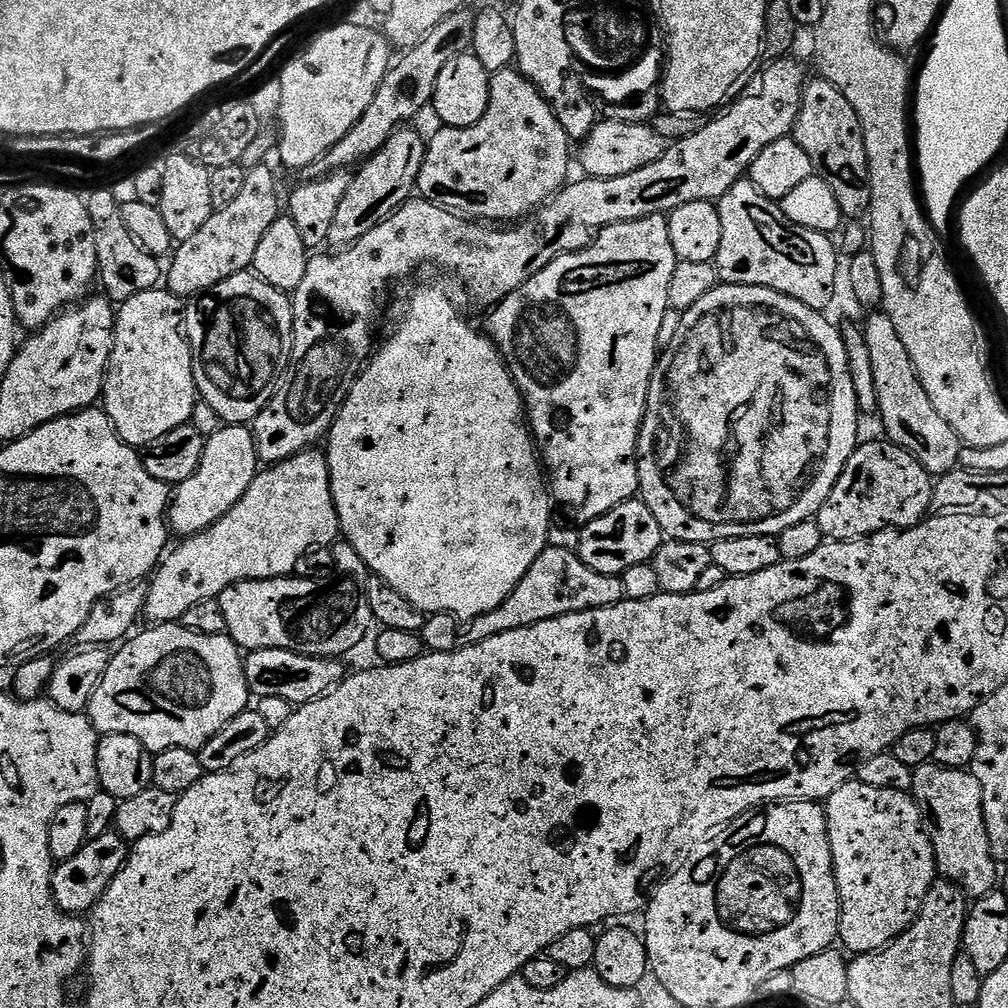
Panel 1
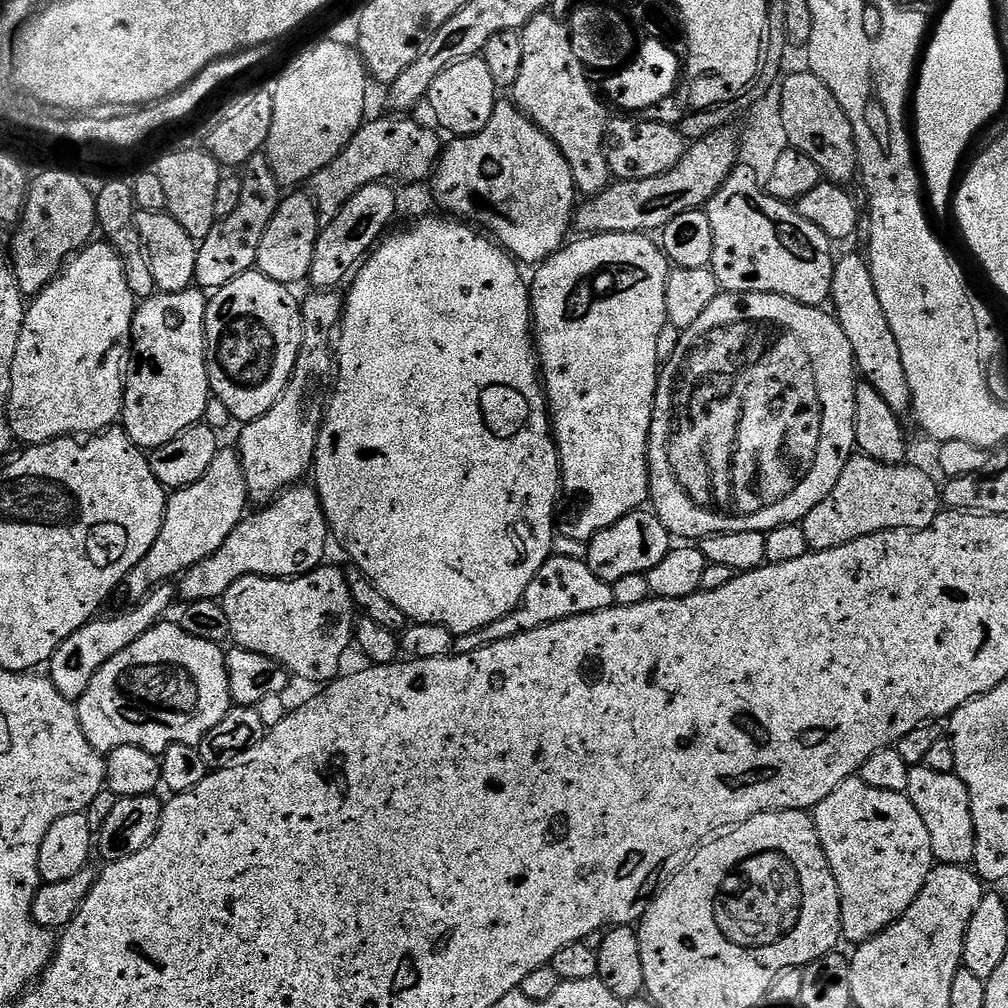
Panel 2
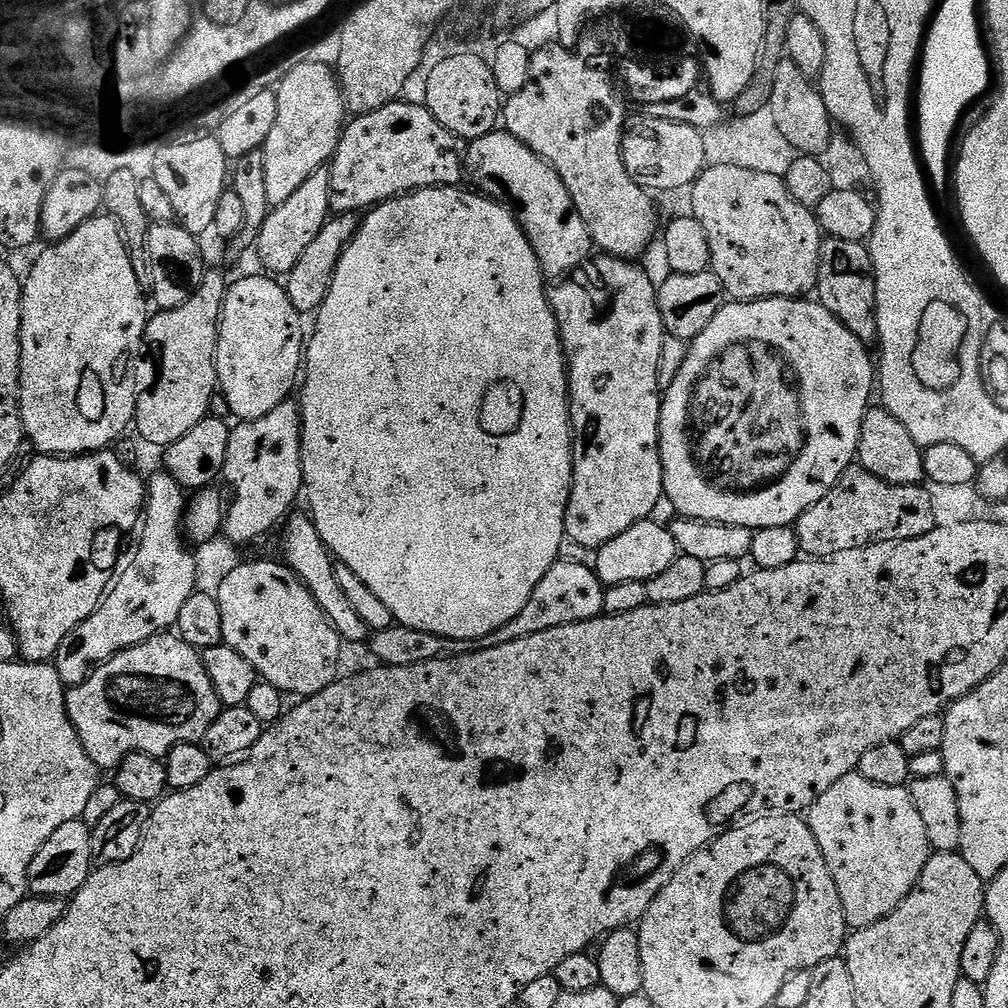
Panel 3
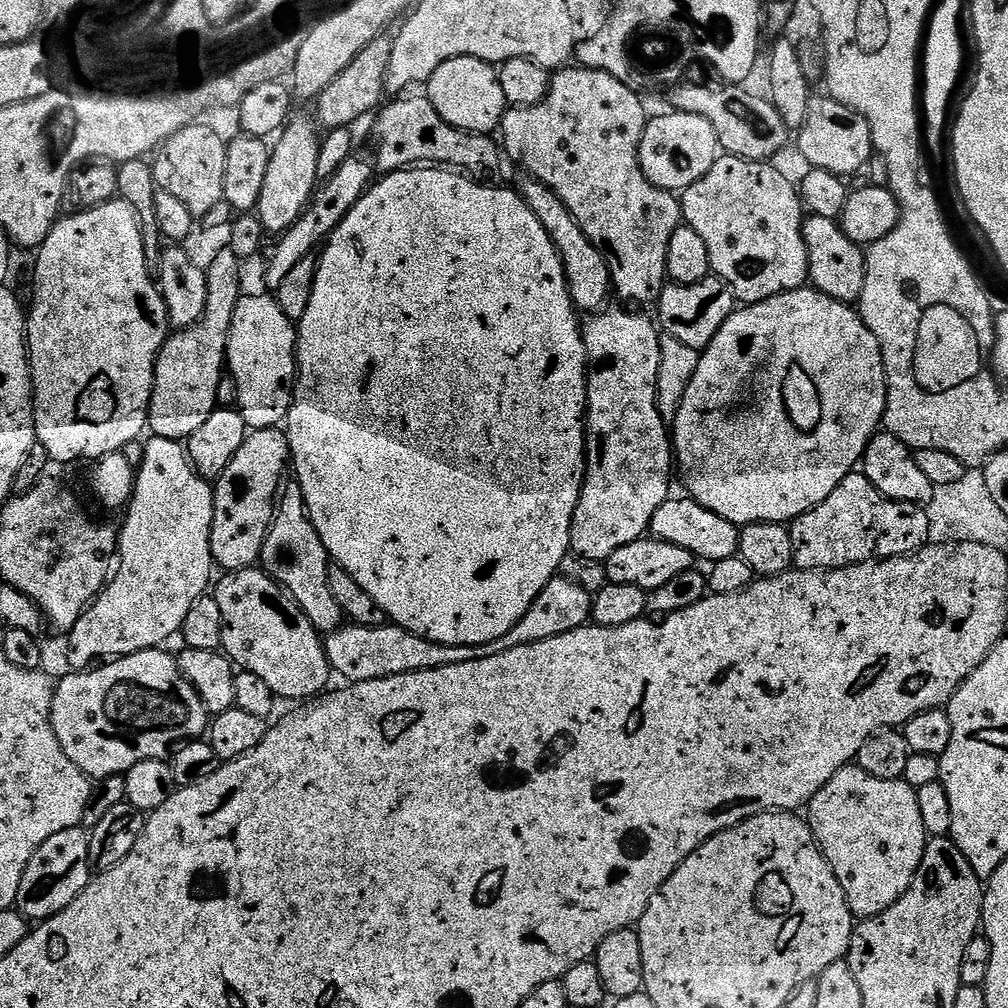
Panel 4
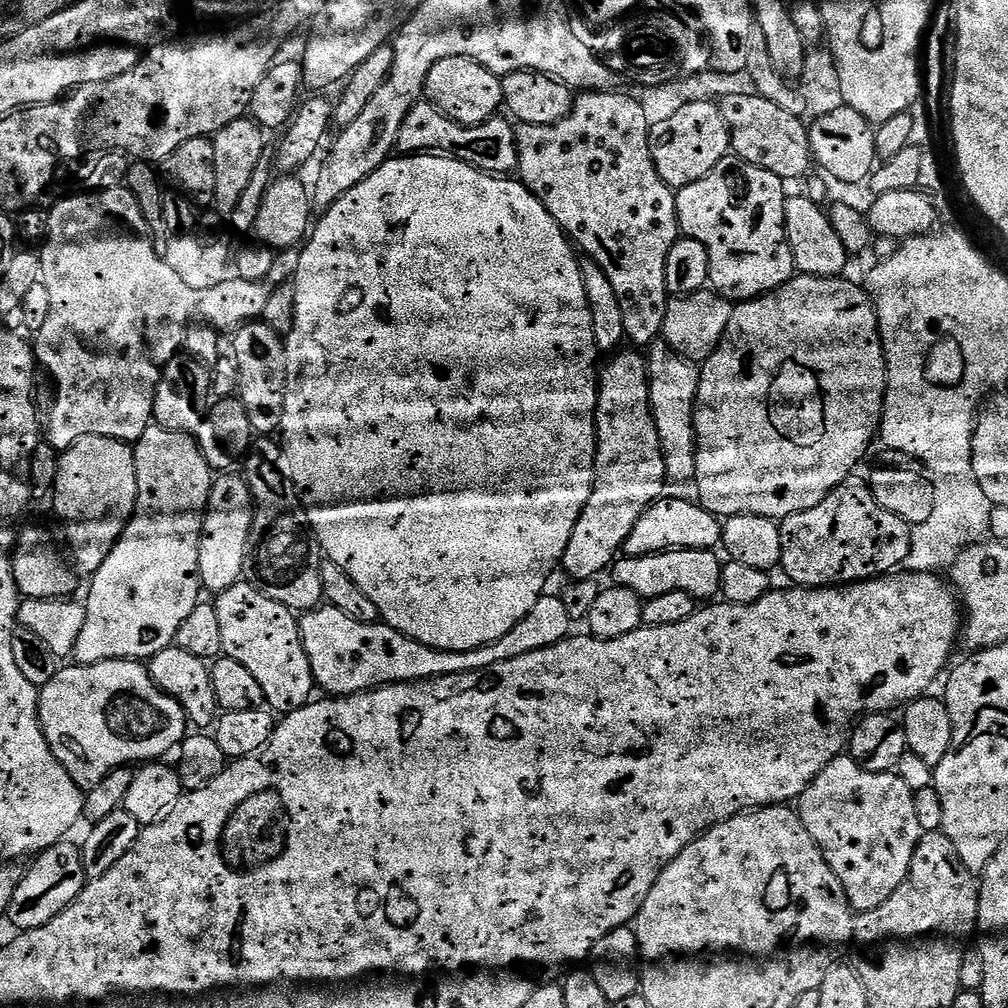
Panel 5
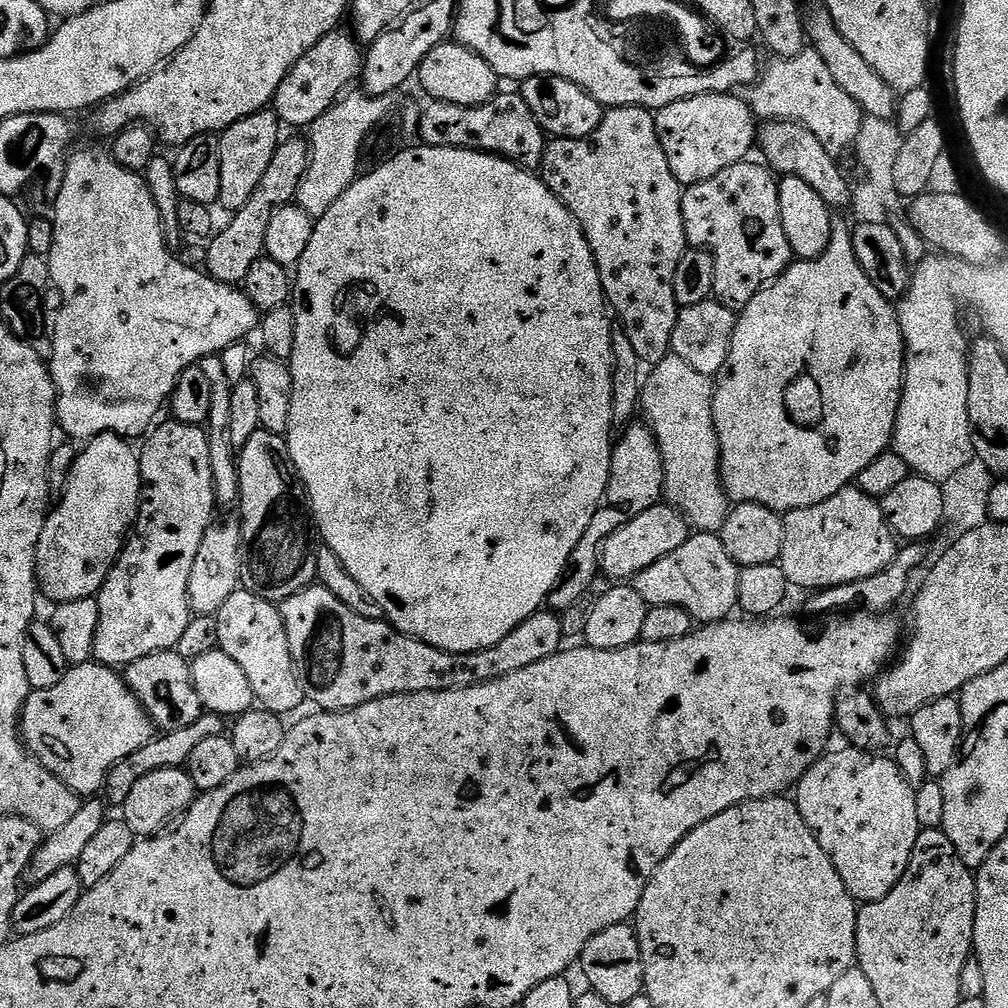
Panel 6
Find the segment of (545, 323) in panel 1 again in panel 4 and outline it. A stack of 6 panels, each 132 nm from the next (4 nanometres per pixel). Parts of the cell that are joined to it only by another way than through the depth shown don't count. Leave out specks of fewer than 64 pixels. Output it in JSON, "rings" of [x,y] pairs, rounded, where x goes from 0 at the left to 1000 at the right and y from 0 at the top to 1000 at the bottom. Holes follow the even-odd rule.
{"rings":[[[604,305],[590,312],[584,313],[578,318],[579,342],[583,352],[583,412],[579,419],[579,439],[581,441],[581,459],[579,462],[579,485],[575,487],[573,502],[569,506],[567,515],[567,543],[566,547],[577,555],[587,555],[601,558],[609,546],[617,546],[617,542],[625,542],[625,538],[640,535],[641,529],[647,523],[647,515],[653,507],[653,502],[665,494],[663,488],[667,484],[667,472],[669,476],[669,445],[665,432],[664,422],[657,415],[655,403],[651,400],[651,384],[653,383],[653,367],[655,366],[655,334],[656,326],[652,324],[643,313],[638,313],[638,309],[623,308],[618,310],[615,306]]]}

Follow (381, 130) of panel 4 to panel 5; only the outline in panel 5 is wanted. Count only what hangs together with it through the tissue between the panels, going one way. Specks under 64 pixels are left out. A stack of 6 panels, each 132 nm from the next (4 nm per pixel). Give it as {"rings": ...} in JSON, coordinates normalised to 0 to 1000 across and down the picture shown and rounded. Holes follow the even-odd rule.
{"rings":[[[428,101],[411,104],[399,129],[395,133],[394,148],[401,153],[447,153],[480,171],[508,173],[516,165],[516,149],[512,140],[512,127],[504,117],[489,117],[481,123],[455,123]]]}

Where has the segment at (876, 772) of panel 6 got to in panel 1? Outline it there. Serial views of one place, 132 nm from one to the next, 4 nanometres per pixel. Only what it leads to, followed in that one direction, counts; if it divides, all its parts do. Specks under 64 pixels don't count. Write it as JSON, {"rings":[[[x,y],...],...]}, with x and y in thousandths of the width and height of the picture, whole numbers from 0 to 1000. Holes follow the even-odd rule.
{"rings":[[[851,773],[840,774],[817,798],[823,827],[823,847],[833,888],[833,924],[831,933],[842,945],[871,944],[890,933],[908,913],[919,895],[919,887],[930,876],[927,839],[917,821],[913,802],[902,787],[870,784]]]}

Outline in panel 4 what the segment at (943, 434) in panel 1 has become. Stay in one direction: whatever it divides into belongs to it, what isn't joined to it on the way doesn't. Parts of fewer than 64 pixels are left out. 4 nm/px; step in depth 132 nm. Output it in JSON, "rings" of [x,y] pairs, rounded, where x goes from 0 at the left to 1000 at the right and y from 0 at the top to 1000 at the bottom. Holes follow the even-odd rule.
{"rings":[[[803,213],[798,220],[798,239],[802,249],[802,277],[805,285],[811,286],[815,292],[827,296],[836,302],[848,303],[855,292],[855,284],[859,284],[859,250],[856,245],[843,236],[833,226],[832,221],[823,216]]]}

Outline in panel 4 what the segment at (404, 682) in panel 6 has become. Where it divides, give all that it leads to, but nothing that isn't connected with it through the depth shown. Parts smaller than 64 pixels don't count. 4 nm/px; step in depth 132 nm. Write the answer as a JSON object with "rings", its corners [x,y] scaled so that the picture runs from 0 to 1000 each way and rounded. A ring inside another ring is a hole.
{"rings":[[[555,569],[547,575],[530,593],[526,605],[498,633],[474,641],[442,641],[427,637],[421,631],[412,631],[402,623],[388,617],[379,623],[358,623],[356,621],[339,621],[334,627],[324,628],[321,644],[325,662],[330,668],[342,671],[342,676],[354,679],[367,677],[375,673],[387,673],[391,669],[418,667],[435,661],[446,661],[454,657],[474,657],[474,653],[490,653],[510,641],[526,637],[538,637],[538,633],[554,633],[554,629],[565,629],[565,625],[580,622],[587,613],[588,588],[582,587],[573,577],[563,575]]]}

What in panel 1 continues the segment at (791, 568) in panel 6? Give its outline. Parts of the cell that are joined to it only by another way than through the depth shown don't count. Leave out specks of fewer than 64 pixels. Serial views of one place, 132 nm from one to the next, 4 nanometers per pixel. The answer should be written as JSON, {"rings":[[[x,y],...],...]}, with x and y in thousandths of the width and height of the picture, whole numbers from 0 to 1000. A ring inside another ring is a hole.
{"rings":[[[877,435],[854,439],[808,515],[825,538],[856,536],[869,528],[906,524],[922,511],[926,479],[926,473],[899,445]]]}

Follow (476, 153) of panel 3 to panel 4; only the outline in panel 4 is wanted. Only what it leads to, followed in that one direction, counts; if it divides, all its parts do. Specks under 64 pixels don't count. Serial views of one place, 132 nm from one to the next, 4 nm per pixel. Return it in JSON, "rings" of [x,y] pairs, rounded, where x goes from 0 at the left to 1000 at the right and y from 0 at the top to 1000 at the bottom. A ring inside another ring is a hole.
{"rings":[[[527,177],[521,178],[521,180],[520,184],[515,184],[514,189],[526,204],[526,208],[530,208],[534,220],[538,220],[538,224],[542,224],[542,228],[558,256],[567,301],[579,312],[590,312],[596,309],[604,301],[604,299],[602,300],[603,293],[606,295],[609,290],[602,258],[587,243],[585,236],[581,236],[581,232],[577,232],[573,220],[567,215],[565,208],[562,208],[560,201],[541,183]]]}

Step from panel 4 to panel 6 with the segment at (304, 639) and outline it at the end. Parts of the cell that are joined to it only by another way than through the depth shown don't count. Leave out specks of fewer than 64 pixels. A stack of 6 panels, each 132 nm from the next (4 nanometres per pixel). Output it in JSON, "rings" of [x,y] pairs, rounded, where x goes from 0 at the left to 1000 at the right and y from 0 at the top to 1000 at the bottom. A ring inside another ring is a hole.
{"rings":[[[235,585],[232,589],[228,589],[228,593],[224,593],[224,601],[220,601],[220,605],[215,607],[213,612],[216,617],[217,646],[232,653],[232,657],[240,661],[244,674],[248,676],[248,685],[252,685],[254,698],[257,701],[265,706],[283,708],[282,706],[290,706],[297,698],[303,697],[302,686],[292,661],[292,653],[288,649],[288,637],[284,633],[284,621],[280,617],[277,602],[271,596],[251,587]]]}

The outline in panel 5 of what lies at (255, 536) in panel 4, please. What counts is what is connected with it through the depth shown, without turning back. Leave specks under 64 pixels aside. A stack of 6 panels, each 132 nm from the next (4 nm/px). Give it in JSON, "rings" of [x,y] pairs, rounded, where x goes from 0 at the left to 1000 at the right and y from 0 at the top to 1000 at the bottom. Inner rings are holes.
{"rings":[[[235,470],[215,471],[210,477],[210,485],[208,486],[208,490],[206,491],[206,503],[202,510],[202,525],[200,526],[200,530],[198,531],[198,545],[196,546],[196,565],[198,566],[198,577],[203,588],[210,587],[209,589],[217,589],[223,587],[224,585],[228,585],[228,581],[239,578],[241,571],[238,570],[240,570],[241,567],[243,570],[244,564],[248,560],[248,545],[252,540],[252,532],[250,536],[250,519],[252,519],[254,515],[256,516],[256,509],[254,507],[253,500],[250,499],[250,487],[248,486],[245,475],[243,475],[241,471],[234,471]]]}

